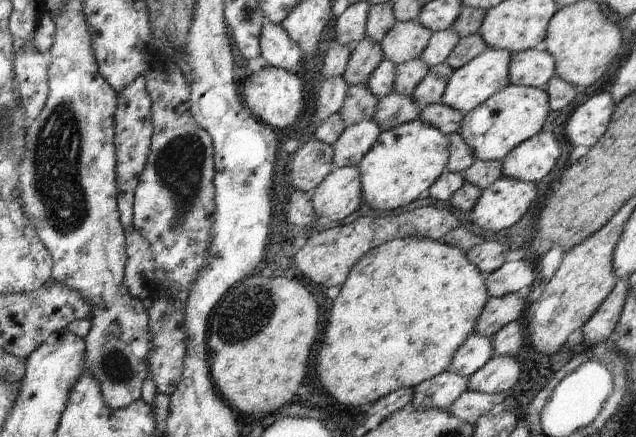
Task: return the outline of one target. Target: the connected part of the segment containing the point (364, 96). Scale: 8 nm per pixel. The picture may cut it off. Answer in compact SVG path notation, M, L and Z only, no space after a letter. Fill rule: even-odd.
M350 85L348 96L339 114L349 125L354 125L364 120L373 120L378 102L378 96L374 96L367 85Z

